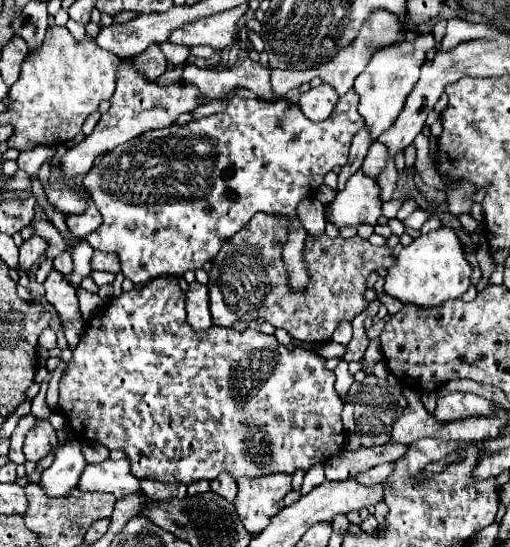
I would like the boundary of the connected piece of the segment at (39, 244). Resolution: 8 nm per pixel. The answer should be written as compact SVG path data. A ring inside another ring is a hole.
M31 235L31 239L23 241L23 245L19 247L19 271L27 273L31 269L31 265L45 255L47 247L49 247L49 243L39 235Z

